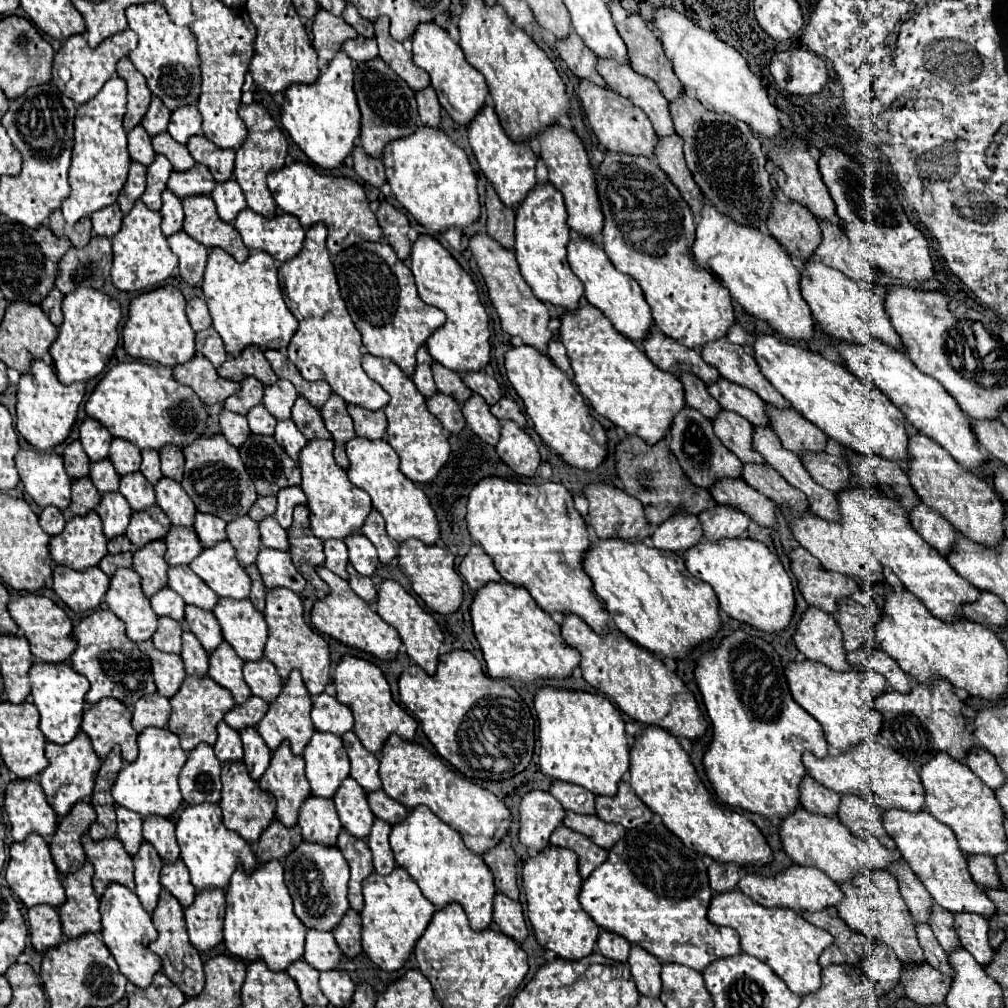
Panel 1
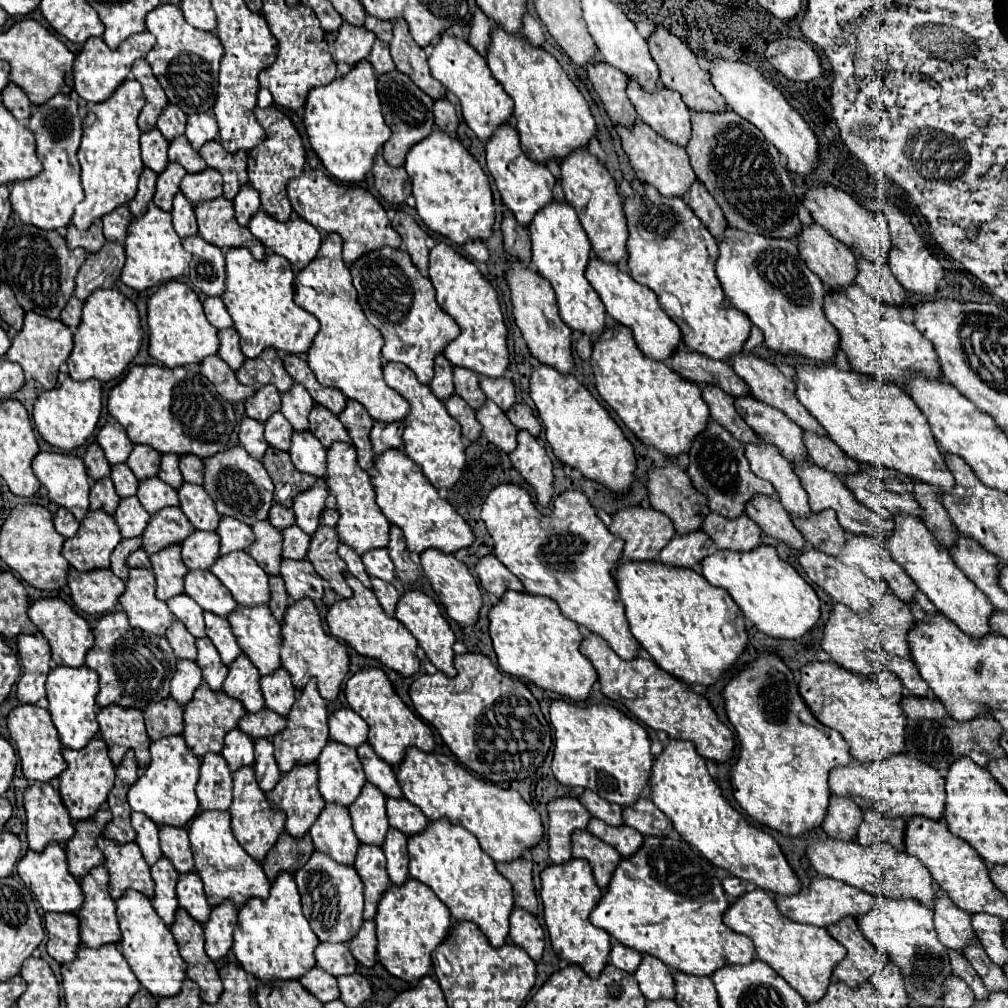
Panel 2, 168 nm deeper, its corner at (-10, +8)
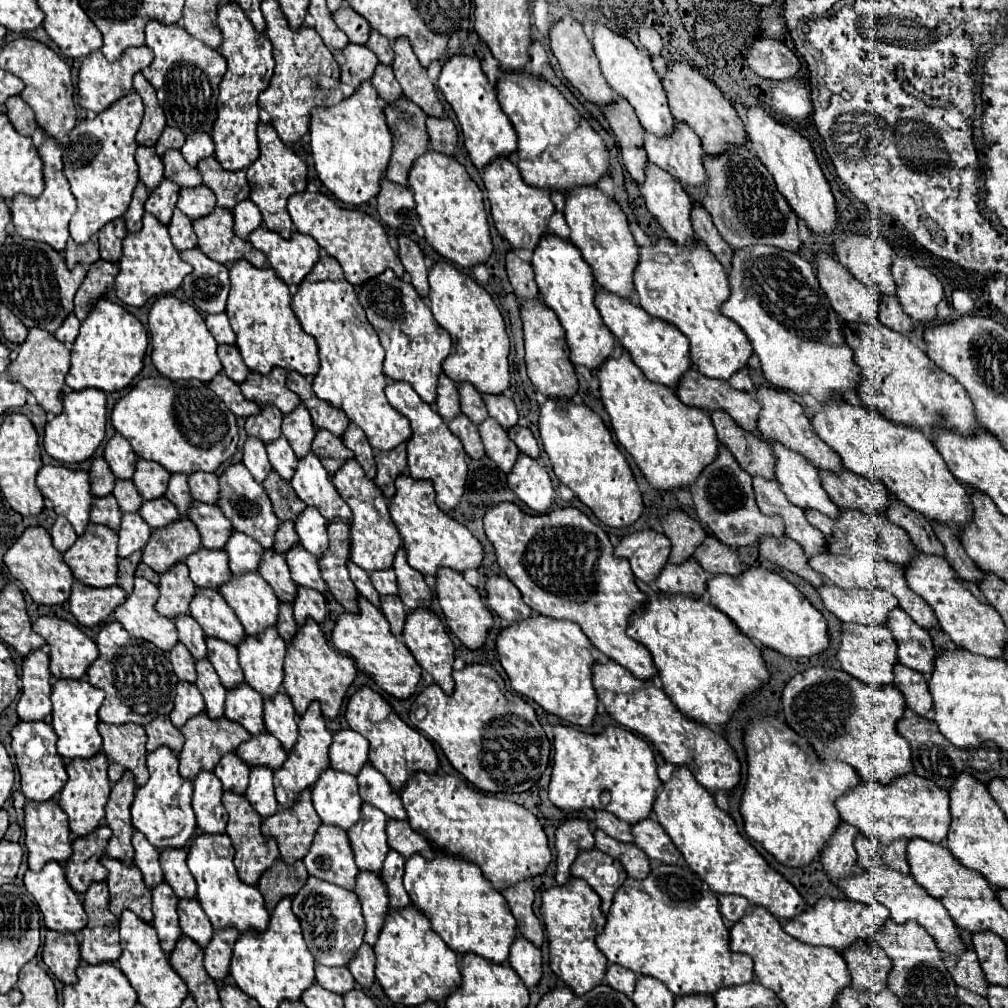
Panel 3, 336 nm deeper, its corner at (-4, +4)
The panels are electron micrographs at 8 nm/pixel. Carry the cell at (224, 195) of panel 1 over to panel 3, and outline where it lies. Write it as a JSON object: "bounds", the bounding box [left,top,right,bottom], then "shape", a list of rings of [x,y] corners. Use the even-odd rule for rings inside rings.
{"bounds":[233,200,261,240],"shape":[[[251,200],[239,202],[239,206],[235,206],[233,210],[233,216],[235,216],[235,234],[243,240],[247,240],[249,234],[261,226],[261,212]]]}

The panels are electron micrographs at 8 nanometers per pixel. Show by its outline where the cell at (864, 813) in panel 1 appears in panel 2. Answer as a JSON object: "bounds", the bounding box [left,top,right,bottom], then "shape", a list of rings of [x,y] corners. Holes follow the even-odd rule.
{"bounds":[857,808,905,850],"shape":[[[863,808],[863,822],[857,828],[857,842],[861,846],[869,846],[875,842],[889,842],[895,850],[905,850],[903,844],[903,818],[885,818],[883,814],[877,814],[877,810]]]}

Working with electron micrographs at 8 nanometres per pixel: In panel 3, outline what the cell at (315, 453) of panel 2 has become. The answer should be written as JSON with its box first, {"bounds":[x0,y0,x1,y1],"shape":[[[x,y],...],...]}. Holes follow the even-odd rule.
{"bounds":[291,452,351,522],"shape":[[[313,452],[299,460],[291,486],[295,494],[307,506],[315,506],[319,514],[327,518],[327,522],[333,522],[337,518],[351,522],[351,510],[347,502],[343,502],[333,482],[329,480],[327,470],[321,466],[319,458]]]}

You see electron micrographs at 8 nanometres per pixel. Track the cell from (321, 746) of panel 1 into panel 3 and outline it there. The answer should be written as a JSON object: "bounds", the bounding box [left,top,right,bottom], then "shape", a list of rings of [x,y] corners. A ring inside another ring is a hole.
{"bounds":[313,768,361,830],"shape":[[[327,768],[313,786],[313,806],[323,824],[349,830],[361,818],[361,796],[357,778]]]}

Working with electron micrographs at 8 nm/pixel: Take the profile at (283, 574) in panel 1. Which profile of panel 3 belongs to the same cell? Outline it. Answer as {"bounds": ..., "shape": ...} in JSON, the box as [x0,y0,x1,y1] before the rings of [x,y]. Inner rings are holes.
{"bounds":[293,586,327,626],"shape":[[[299,586],[299,590],[297,590],[297,598],[293,602],[293,608],[295,608],[295,622],[299,626],[303,626],[309,618],[315,620],[317,624],[323,624],[325,614],[327,614],[323,594],[303,588],[303,586]]]}

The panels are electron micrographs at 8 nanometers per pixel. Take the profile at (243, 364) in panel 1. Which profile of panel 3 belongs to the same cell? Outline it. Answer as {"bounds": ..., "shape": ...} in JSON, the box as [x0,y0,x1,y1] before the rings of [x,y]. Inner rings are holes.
{"bounds":[241,368,301,414],"shape":[[[273,368],[271,374],[261,376],[251,372],[247,380],[241,384],[243,396],[247,396],[251,402],[259,406],[275,406],[283,414],[291,414],[295,406],[301,404],[295,392],[291,392],[285,384],[287,372],[283,368]]]}

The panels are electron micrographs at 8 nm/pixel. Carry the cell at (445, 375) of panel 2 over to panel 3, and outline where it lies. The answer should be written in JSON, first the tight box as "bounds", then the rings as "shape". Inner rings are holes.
{"bounds":[435,374,461,422],"shape":[[[441,374],[437,392],[439,392],[439,396],[437,396],[437,402],[435,402],[435,410],[439,412],[439,416],[445,422],[451,422],[453,418],[457,418],[461,414],[457,384],[453,380],[449,380],[445,374]]]}

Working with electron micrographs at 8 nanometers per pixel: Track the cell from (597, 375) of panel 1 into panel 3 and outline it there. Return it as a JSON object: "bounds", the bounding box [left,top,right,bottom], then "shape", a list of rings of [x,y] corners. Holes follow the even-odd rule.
{"bounds":[595,350,719,492],"shape":[[[617,350],[595,374],[601,382],[601,400],[611,416],[613,432],[619,440],[619,444],[633,456],[635,464],[639,466],[641,474],[647,478],[649,486],[657,492],[671,492],[679,488],[689,488],[695,484],[699,474],[717,458],[719,440],[715,434],[715,428],[711,424],[711,418],[699,408],[685,406],[679,402],[675,392],[667,386],[659,386],[643,378],[643,372],[633,364],[633,360],[627,356],[627,350]]]}

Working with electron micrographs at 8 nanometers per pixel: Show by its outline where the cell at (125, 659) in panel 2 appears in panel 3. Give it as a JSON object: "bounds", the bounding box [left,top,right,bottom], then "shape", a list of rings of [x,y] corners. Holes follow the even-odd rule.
{"bounds":[87,622,177,726],"shape":[[[109,622],[101,628],[97,636],[99,658],[87,670],[87,680],[105,692],[105,702],[99,708],[99,718],[105,724],[139,724],[147,726],[147,722],[157,716],[165,716],[173,710],[175,702],[175,686],[177,676],[169,662],[169,656],[157,646],[133,646],[133,638],[123,630],[119,622]]]}

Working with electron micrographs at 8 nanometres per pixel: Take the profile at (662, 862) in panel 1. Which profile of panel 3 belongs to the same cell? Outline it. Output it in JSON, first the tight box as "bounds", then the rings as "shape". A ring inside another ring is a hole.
{"bounds":[597,864,753,996],"shape":[[[661,864],[655,866],[645,880],[627,878],[627,882],[615,894],[613,906],[607,914],[607,926],[597,938],[597,946],[611,964],[619,964],[635,974],[661,980],[673,992],[673,996],[713,996],[721,988],[739,986],[753,980],[753,960],[747,954],[737,954],[729,948],[729,930],[719,914],[717,896],[705,882],[697,878],[697,874],[689,872],[685,866]]]}

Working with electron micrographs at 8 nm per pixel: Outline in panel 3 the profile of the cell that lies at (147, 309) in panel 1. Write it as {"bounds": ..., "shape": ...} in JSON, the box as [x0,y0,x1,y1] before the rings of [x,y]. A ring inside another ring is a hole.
{"bounds":[149,296,221,382],"shape":[[[159,296],[149,310],[149,332],[151,332],[151,360],[155,368],[169,380],[201,380],[211,382],[219,374],[221,362],[217,356],[217,342],[207,330],[205,320],[199,312],[187,302],[177,300],[175,296]]]}

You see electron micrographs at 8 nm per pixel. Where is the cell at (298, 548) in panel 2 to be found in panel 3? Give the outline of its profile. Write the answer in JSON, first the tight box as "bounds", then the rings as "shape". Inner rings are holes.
{"bounds":[287,546,327,594],"shape":[[[293,546],[287,554],[287,564],[291,570],[291,578],[299,584],[299,586],[307,586],[313,588],[321,594],[327,594],[327,584],[321,578],[321,570],[319,570],[319,562],[317,558],[313,558],[313,554],[309,554],[307,550],[303,550],[303,546]]]}

